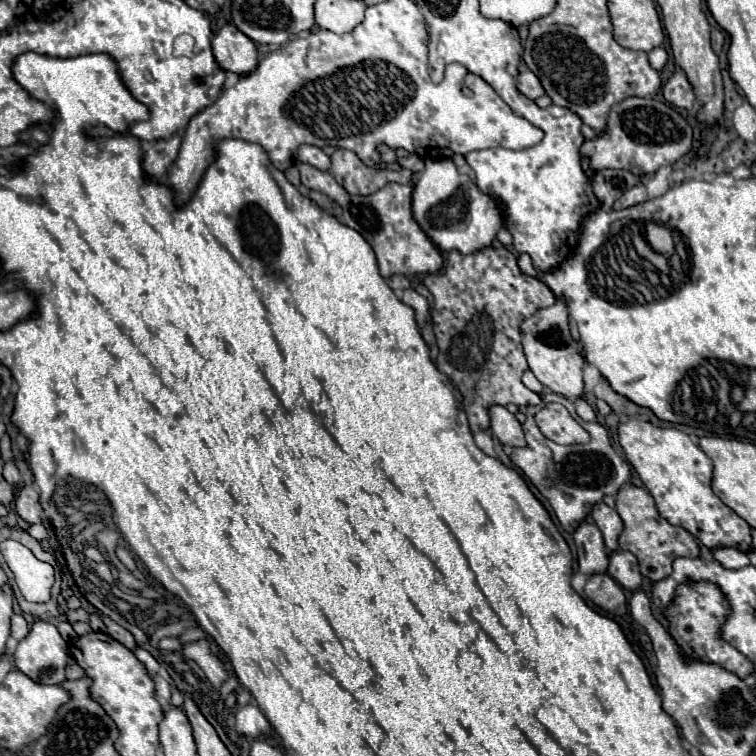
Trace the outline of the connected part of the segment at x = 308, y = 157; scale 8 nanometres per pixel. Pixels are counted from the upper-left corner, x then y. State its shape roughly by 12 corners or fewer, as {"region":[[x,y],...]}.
{"region":[[302,144],[296,160],[318,170],[330,168],[330,158],[316,146]]}

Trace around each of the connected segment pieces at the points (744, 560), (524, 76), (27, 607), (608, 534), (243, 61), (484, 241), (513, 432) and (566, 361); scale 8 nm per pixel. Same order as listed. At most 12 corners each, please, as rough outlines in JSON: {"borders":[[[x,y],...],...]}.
{"borders":[[[718,548],[714,558],[724,568],[748,566],[748,554],[736,548]],[[530,70],[518,76],[518,90],[536,100],[544,88]],[[14,588],[22,612],[40,620],[56,620],[60,616],[56,594],[46,604],[32,604]],[[604,502],[592,508],[592,518],[606,548],[618,550],[622,520]],[[232,24],[214,36],[222,70],[246,76],[258,66],[256,44]],[[426,160],[412,210],[442,252],[472,254],[504,226],[500,204]],[[492,404],[490,430],[504,446],[524,446],[520,422]],[[558,300],[520,326],[534,376],[584,398],[586,358]]]}

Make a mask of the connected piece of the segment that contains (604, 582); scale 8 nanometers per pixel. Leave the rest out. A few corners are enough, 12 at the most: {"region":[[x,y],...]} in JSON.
{"region":[[608,574],[584,586],[588,600],[610,616],[624,616],[622,586]]}

